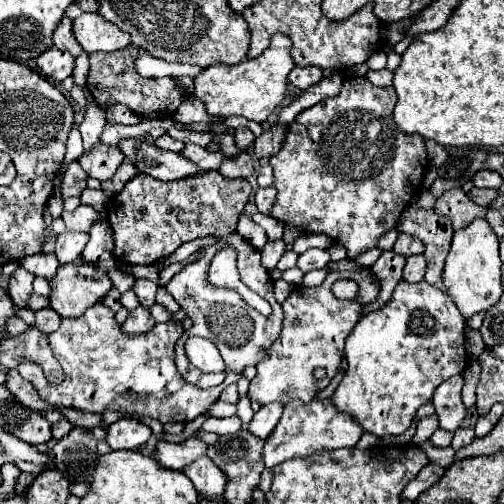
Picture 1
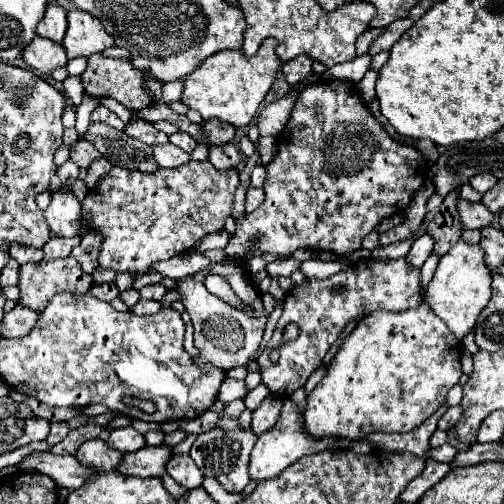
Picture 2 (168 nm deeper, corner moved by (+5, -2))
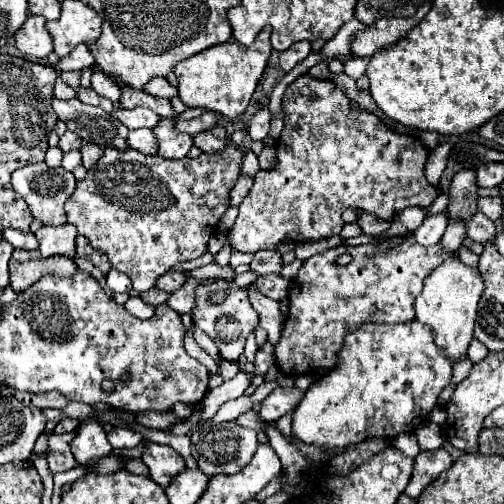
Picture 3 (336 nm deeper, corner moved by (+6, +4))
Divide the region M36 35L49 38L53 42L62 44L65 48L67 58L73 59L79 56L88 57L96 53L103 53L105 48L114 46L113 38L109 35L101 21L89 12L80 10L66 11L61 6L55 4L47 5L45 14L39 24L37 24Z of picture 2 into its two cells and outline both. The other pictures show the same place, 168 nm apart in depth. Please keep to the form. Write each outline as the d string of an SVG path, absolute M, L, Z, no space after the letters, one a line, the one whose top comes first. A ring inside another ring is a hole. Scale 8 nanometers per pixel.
M48 3L43 18L37 24L36 35L62 44L67 28L66 10L59 5Z
M74 9L66 11L66 15L68 28L62 45L68 59L103 53L105 48L114 46L101 21L89 12Z

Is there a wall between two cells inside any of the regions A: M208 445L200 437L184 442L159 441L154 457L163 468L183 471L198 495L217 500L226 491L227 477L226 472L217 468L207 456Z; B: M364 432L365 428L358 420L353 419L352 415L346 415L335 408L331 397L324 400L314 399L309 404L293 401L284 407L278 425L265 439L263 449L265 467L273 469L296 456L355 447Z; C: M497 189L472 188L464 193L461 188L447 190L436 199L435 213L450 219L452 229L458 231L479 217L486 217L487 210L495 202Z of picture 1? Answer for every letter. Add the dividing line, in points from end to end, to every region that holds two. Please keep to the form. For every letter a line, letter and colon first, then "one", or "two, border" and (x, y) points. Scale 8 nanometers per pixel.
A: two, border (206, 456), (198, 457), (183, 470)
B: one
C: two, border (467, 193), (476, 204), (488, 208)

